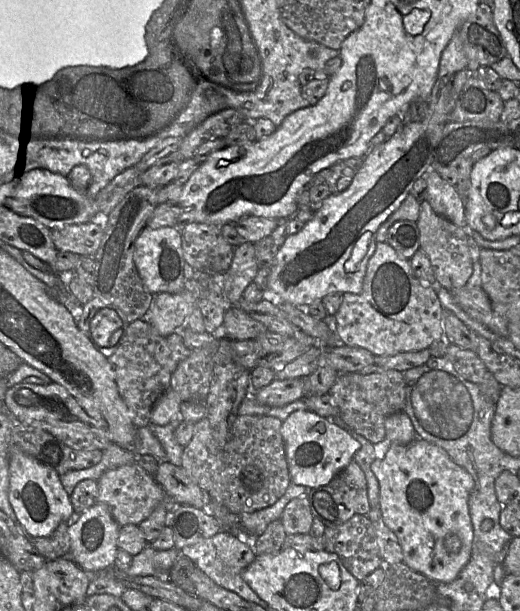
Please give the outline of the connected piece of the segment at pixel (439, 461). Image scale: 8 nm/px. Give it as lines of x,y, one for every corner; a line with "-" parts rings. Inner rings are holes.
422,437
406,445
392,442
385,457
375,459
371,469
379,482
379,506
384,523
401,545
403,562
433,583
452,582
472,555
474,530
469,514
469,497
474,480
471,475
455,463
444,449

